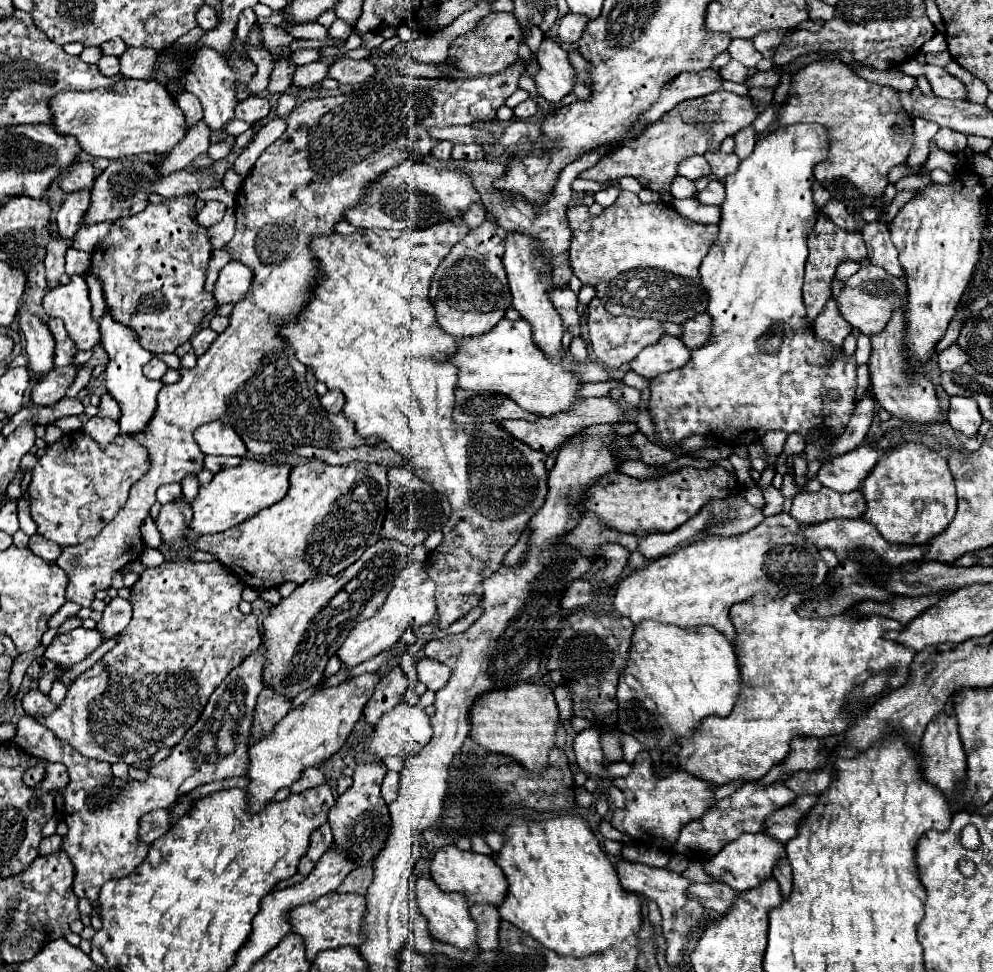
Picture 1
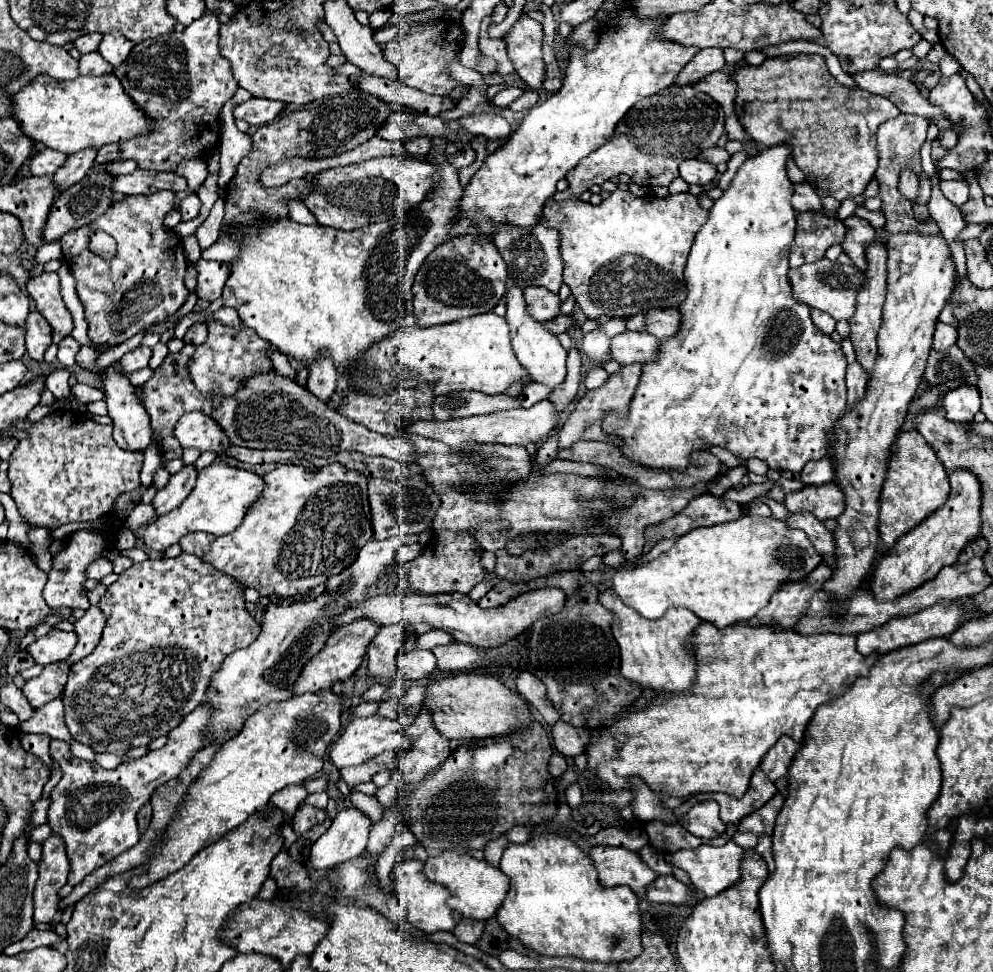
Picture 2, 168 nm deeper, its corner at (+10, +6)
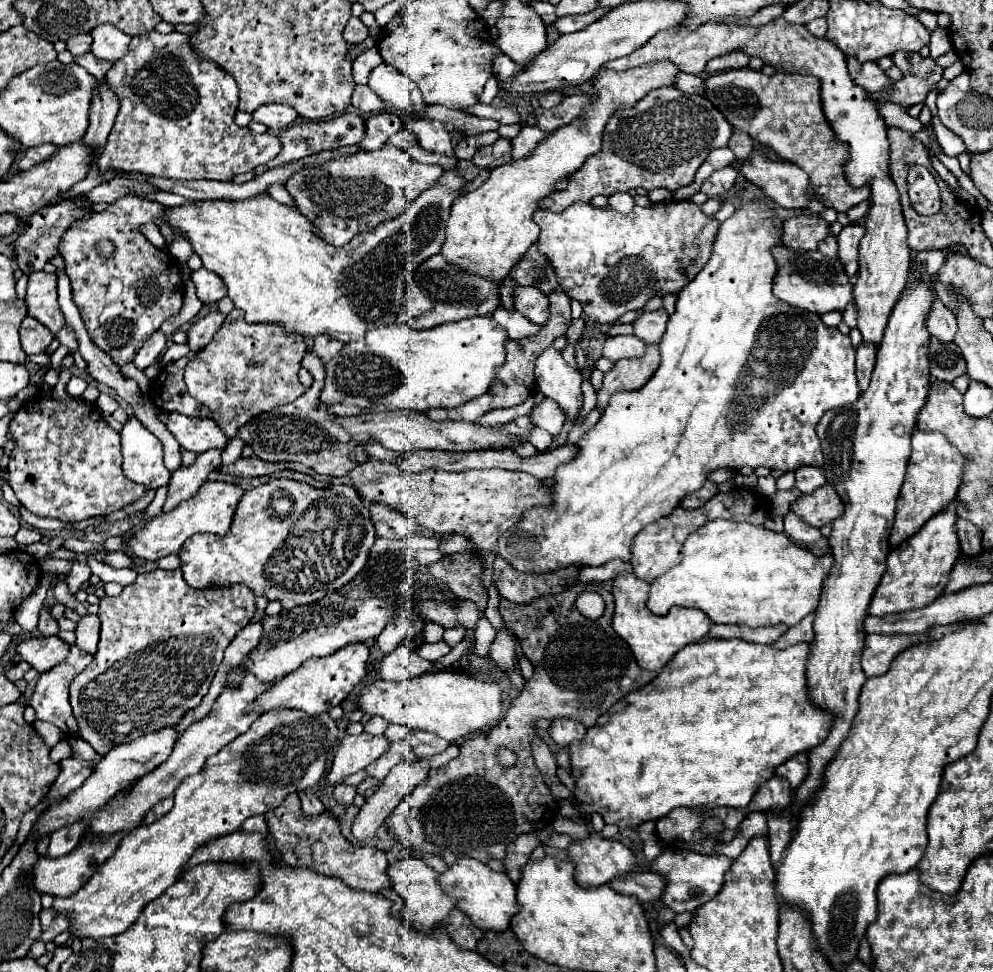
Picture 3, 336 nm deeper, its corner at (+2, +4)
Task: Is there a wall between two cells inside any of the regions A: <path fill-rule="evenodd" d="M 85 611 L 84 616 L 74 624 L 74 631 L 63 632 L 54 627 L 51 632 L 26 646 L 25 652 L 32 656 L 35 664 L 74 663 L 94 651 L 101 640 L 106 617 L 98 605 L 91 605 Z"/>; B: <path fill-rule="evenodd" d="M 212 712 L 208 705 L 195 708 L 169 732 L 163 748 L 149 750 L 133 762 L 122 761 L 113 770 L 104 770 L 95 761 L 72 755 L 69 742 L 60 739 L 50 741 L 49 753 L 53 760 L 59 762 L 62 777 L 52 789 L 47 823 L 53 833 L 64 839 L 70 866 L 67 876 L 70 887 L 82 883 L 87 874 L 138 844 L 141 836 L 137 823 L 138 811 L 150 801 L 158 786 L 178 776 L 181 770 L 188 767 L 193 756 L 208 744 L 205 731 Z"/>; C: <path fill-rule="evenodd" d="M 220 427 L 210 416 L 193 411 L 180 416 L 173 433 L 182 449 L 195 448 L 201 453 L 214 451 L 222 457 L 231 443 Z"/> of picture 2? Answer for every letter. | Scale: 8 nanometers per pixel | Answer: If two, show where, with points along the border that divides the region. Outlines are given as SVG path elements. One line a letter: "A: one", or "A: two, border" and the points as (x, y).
A: two, border (73, 631), (76, 636), (76, 643), (67, 660)
B: one
C: one

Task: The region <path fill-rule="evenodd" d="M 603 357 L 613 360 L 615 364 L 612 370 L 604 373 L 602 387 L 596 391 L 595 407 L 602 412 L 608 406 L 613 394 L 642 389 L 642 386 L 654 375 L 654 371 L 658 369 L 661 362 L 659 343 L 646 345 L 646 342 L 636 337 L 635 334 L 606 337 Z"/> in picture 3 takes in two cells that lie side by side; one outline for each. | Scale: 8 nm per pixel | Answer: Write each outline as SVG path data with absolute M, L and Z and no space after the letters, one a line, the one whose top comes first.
M618 335L606 337L603 347L603 357L613 360L614 363L623 359L645 357L649 349L644 340L630 335Z
M659 343L650 344L645 357L615 362L614 368L604 373L602 387L596 391L595 407L603 412L613 394L642 389L642 386L654 375L660 362Z

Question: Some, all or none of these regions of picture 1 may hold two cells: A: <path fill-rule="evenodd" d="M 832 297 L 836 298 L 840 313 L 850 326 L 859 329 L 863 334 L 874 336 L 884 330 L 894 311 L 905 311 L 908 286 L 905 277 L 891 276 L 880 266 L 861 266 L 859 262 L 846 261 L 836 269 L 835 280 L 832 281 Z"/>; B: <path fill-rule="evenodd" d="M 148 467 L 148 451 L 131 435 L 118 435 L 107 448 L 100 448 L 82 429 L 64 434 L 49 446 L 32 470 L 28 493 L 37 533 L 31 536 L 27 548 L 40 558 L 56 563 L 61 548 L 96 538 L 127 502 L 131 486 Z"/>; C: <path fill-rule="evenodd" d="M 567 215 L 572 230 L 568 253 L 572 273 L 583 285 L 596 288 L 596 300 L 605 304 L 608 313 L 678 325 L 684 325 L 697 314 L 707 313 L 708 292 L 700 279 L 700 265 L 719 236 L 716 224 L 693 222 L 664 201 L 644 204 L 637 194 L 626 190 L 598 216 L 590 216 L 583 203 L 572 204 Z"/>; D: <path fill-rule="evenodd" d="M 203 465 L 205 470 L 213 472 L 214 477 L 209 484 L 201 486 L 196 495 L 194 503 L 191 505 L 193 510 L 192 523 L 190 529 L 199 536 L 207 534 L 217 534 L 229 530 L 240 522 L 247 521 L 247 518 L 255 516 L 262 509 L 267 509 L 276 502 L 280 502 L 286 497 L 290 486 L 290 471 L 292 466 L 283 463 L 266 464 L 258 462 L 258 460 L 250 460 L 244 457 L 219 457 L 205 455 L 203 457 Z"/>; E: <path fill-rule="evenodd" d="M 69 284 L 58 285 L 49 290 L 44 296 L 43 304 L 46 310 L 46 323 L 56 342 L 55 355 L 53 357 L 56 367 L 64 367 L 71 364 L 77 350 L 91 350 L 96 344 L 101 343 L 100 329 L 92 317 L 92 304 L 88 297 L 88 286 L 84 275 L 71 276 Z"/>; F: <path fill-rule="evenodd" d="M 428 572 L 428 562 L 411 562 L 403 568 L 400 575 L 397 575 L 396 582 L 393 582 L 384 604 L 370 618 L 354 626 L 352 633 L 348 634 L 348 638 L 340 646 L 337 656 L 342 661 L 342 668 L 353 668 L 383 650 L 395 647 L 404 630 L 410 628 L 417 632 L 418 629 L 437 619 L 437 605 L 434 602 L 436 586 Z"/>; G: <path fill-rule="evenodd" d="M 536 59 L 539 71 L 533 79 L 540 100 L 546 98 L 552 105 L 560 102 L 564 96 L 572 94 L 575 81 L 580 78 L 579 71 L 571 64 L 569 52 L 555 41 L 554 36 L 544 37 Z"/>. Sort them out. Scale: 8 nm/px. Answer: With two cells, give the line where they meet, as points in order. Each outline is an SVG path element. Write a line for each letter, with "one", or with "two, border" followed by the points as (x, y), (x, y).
A: two, border (861, 267), (843, 282), (835, 279)
B: two, border (36, 533), (43, 535), (61, 547)
C: one
D: two, border (243, 457), (238, 465), (225, 467), (214, 474)
E: two, border (46, 318), (49, 316), (57, 317), (77, 349)
F: one
G: one

